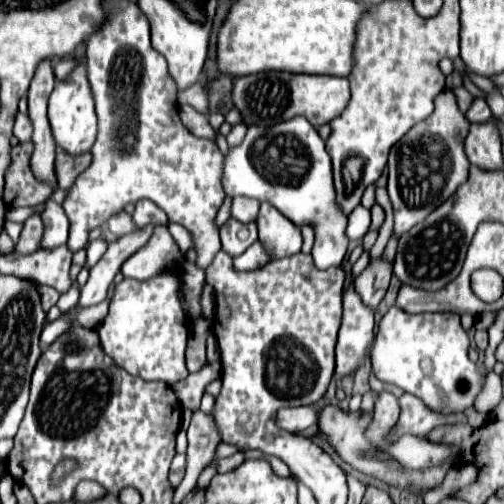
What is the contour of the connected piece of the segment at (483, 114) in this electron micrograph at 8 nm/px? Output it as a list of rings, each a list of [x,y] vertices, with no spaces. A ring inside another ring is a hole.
[[[475,99],[473,105],[471,105],[471,109],[467,111],[467,119],[469,119],[471,123],[483,123],[483,121],[487,121],[489,117],[491,117],[491,109],[489,109],[487,101],[485,101],[485,99]]]

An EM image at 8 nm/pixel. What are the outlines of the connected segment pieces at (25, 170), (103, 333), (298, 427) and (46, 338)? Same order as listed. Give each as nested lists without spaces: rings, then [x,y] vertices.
[[[19,143],[11,149],[11,167],[5,175],[5,203],[9,207],[27,207],[39,205],[49,199],[53,187],[37,179],[31,171],[31,153],[33,143]]]
[[[165,271],[147,281],[123,279],[117,283],[109,313],[97,331],[105,353],[135,377],[175,385],[189,375],[185,367],[189,321],[179,303],[179,277],[175,271]]]
[[[289,407],[289,409],[281,409],[277,411],[277,427],[283,431],[303,431],[311,425],[317,423],[317,413],[315,407]]]
[[[61,315],[61,319],[57,319],[57,321],[49,321],[41,333],[41,349],[45,351],[57,339],[57,335],[69,331],[71,325],[73,325],[73,321],[67,319],[67,315]]]

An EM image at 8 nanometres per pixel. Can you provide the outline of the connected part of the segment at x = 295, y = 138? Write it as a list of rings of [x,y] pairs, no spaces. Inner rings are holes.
[[[295,117],[283,123],[277,123],[273,127],[249,127],[243,143],[239,147],[233,147],[229,155],[225,157],[223,189],[229,197],[245,195],[245,197],[253,197],[259,201],[267,201],[273,207],[277,207],[295,225],[311,225],[315,231],[315,243],[311,251],[315,265],[319,269],[341,265],[347,253],[347,243],[349,243],[347,233],[345,233],[347,217],[335,201],[331,157],[325,151],[325,141],[319,137],[317,129],[305,117]]]

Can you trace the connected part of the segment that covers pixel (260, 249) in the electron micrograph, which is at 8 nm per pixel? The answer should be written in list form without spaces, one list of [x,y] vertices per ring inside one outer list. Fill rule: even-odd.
[[[257,239],[243,255],[239,255],[239,257],[235,257],[233,259],[233,265],[237,267],[237,269],[241,269],[241,271],[253,271],[253,269],[257,269],[257,267],[263,267],[265,263],[269,263],[271,259],[271,253],[265,249],[265,245]]]

